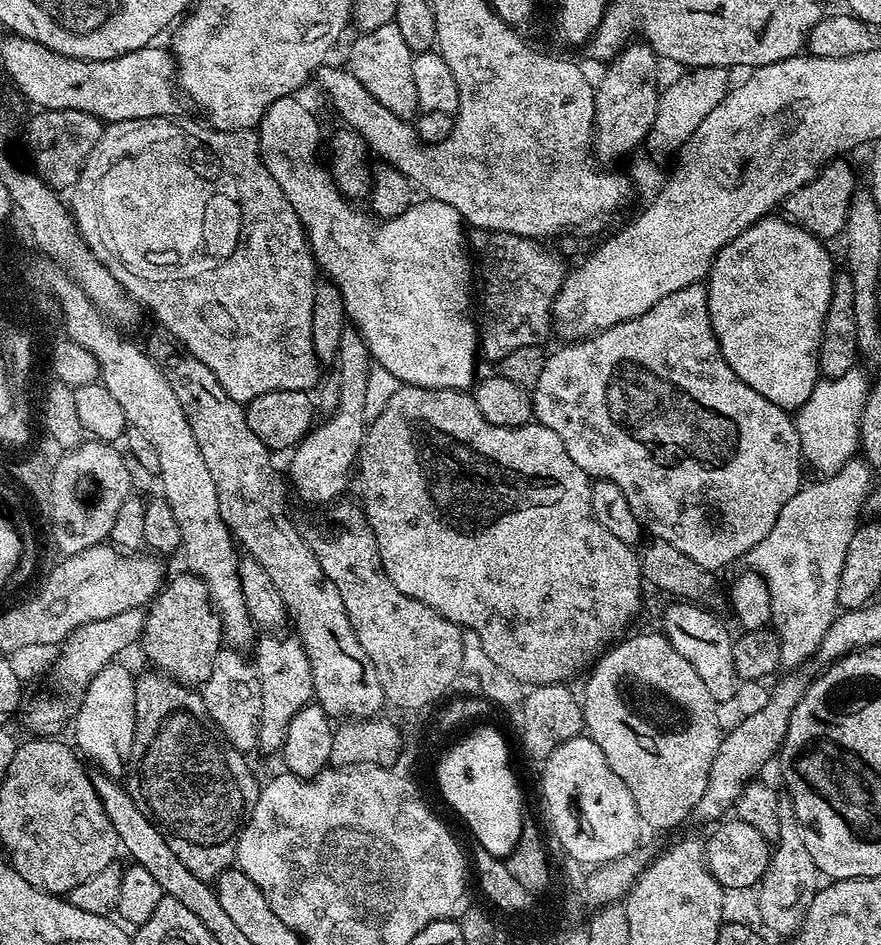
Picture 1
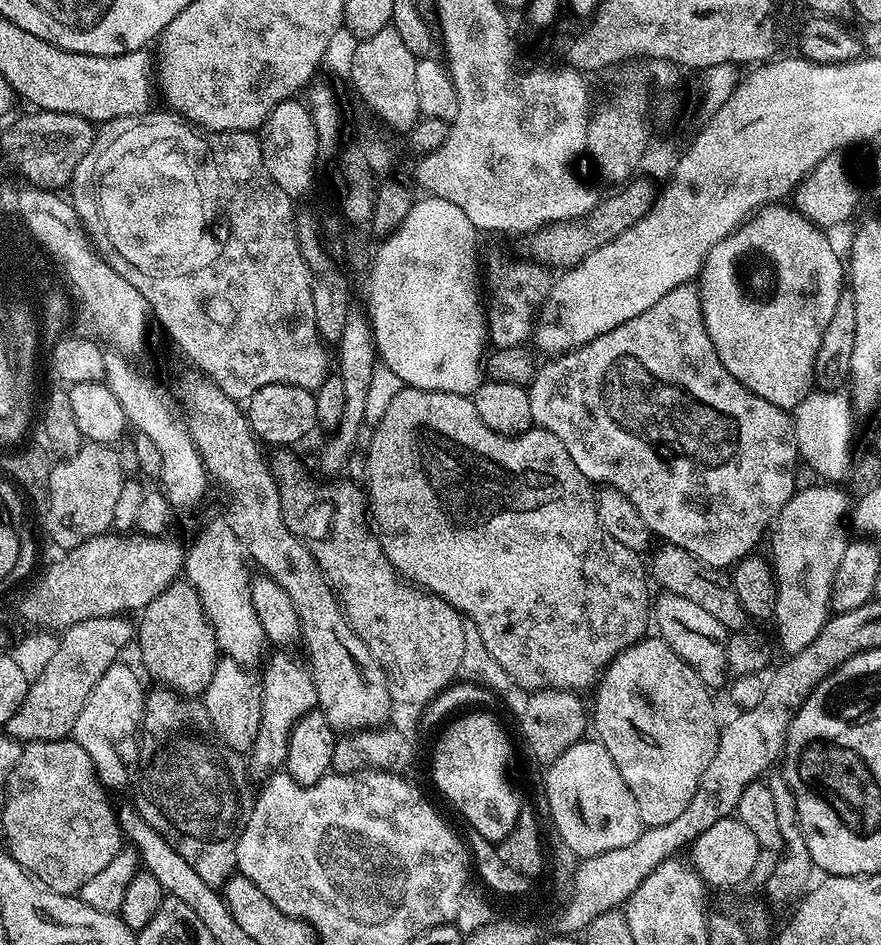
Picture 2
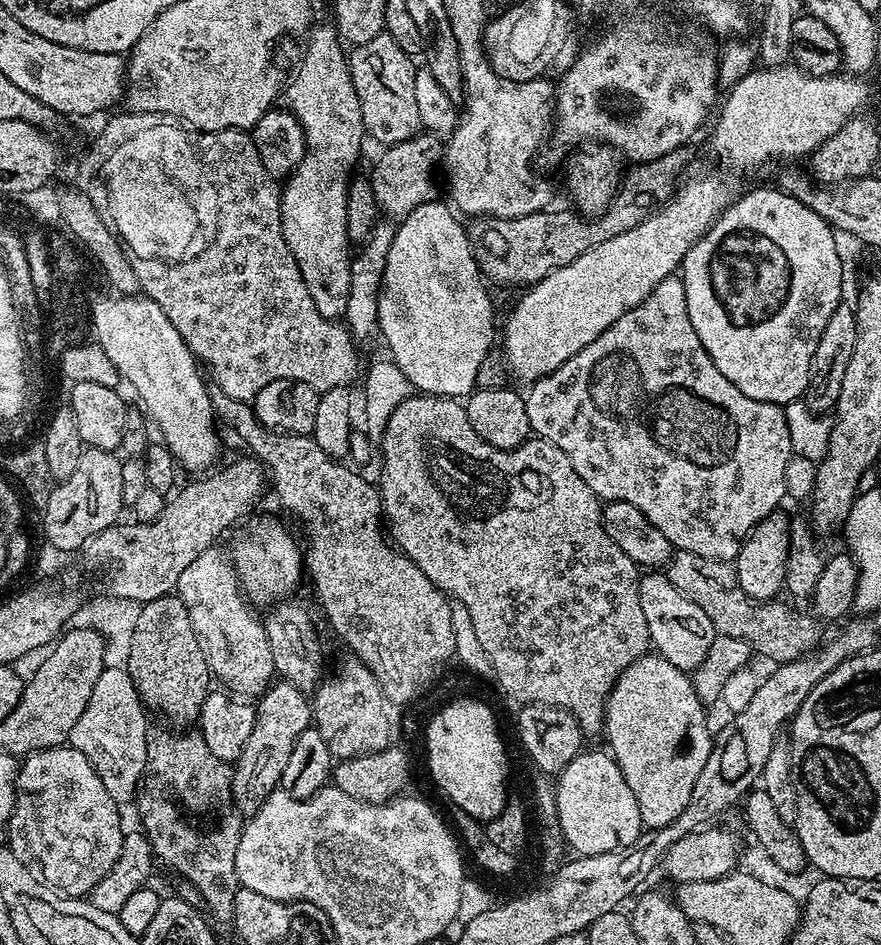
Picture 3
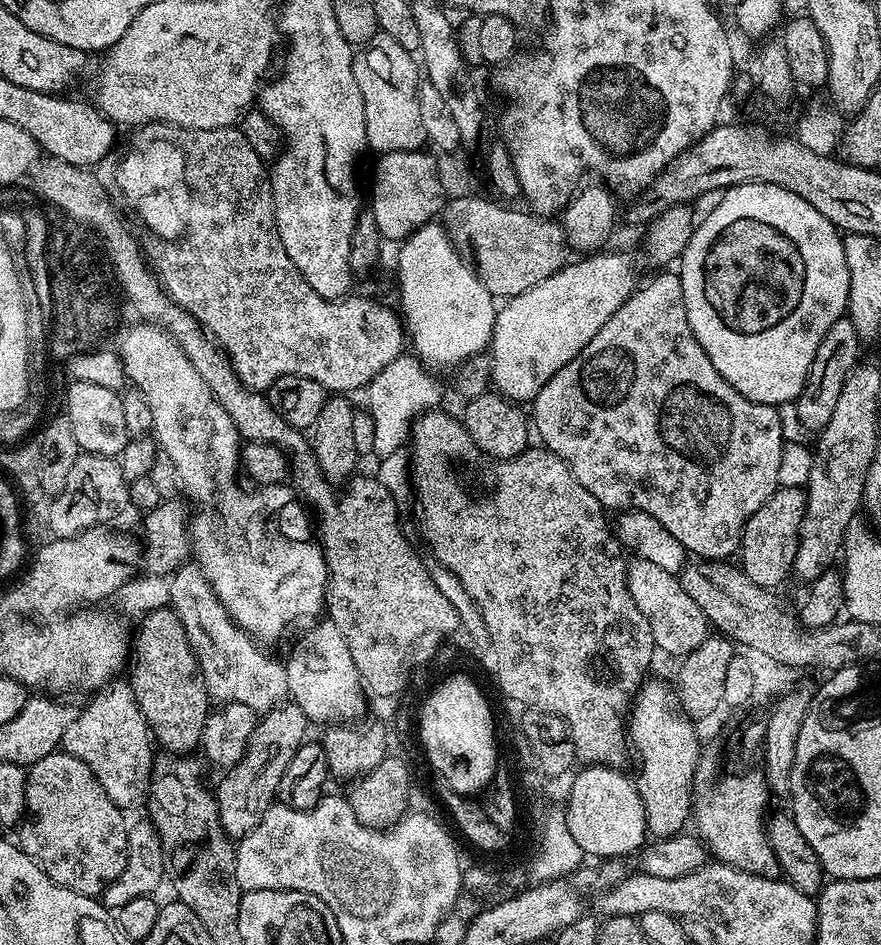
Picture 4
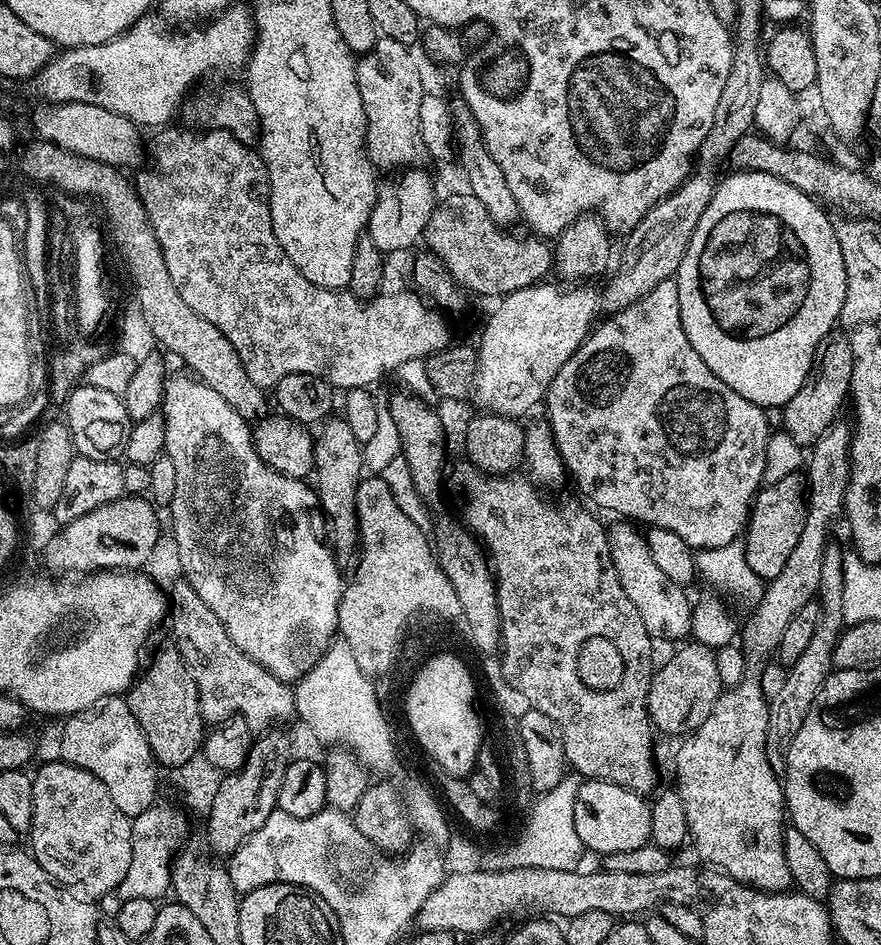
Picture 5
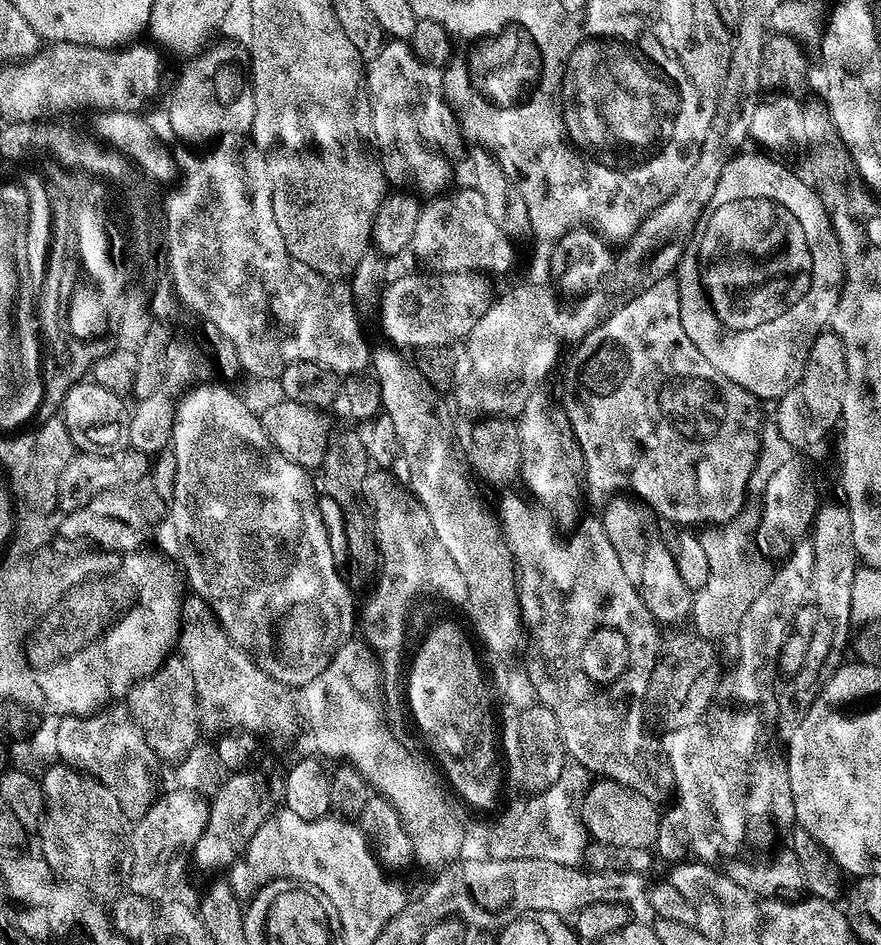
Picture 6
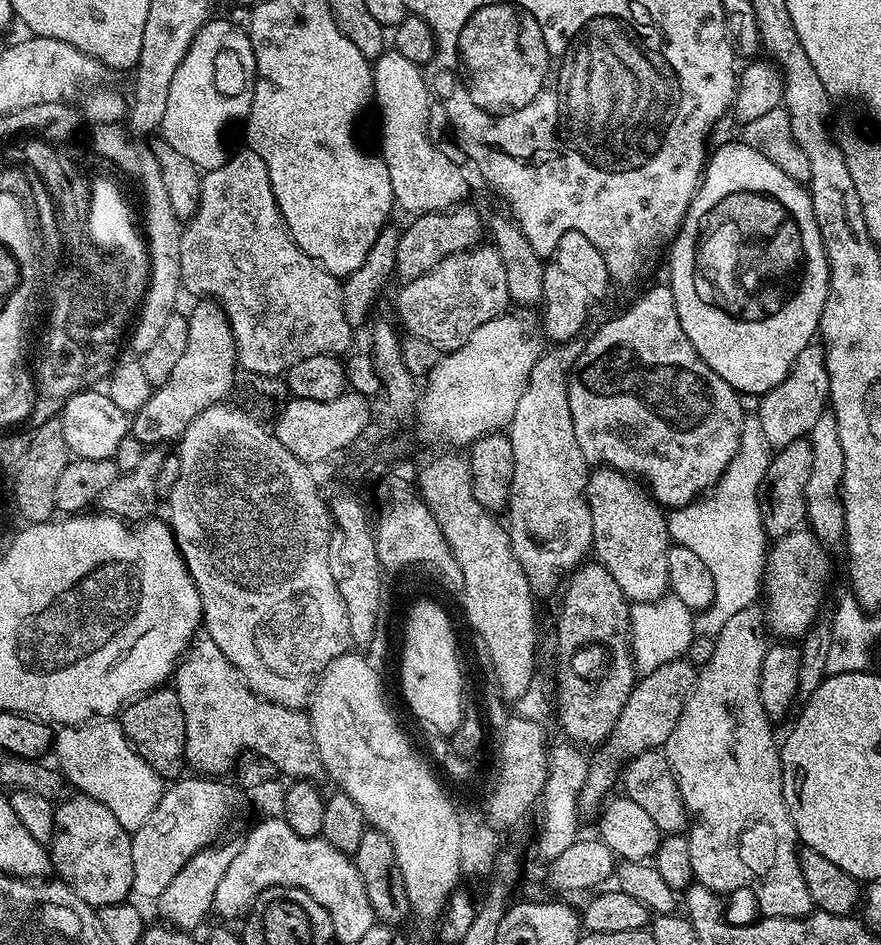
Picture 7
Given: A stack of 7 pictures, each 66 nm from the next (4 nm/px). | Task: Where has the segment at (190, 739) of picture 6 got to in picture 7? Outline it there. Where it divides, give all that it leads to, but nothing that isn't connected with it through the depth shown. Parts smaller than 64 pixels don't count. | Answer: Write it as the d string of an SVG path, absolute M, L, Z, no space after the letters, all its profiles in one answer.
M161 686L155 692L147 692L119 713L118 719L132 747L139 756L146 758L146 762L150 762L150 766L159 776L176 778L181 775L180 767L185 767L186 764L184 756L186 734L182 706L179 705L175 687Z

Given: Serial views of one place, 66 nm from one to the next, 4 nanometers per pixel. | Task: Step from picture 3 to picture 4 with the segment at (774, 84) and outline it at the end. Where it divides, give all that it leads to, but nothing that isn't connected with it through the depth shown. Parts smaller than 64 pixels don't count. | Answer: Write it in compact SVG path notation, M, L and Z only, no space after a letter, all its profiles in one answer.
M600 250L585 255L580 261L569 262L552 276L546 277L538 286L530 286L522 294L511 297L508 304L499 309L492 331L490 355L494 365L494 388L499 395L513 402L531 402L536 399L538 390L566 366L588 345L590 338L610 322L610 318L632 296L638 287L636 268L624 252Z

